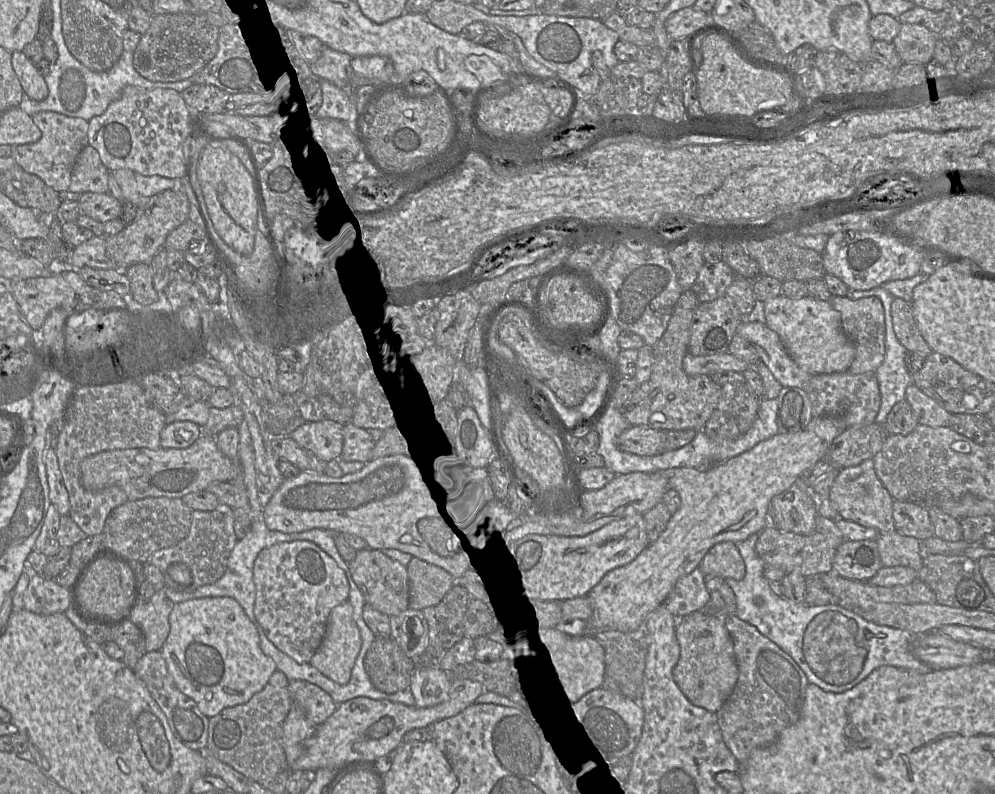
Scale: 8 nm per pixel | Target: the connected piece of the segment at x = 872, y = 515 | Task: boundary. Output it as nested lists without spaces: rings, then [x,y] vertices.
[[[873,459],[840,469],[829,491],[829,499],[840,519],[873,528],[879,535],[896,531],[893,522],[893,498],[877,477]]]

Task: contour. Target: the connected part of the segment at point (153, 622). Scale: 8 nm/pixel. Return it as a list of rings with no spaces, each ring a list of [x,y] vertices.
[[[161,589],[148,601],[140,601],[132,611],[130,621],[142,630],[147,652],[162,649],[170,632],[169,615],[174,605]]]

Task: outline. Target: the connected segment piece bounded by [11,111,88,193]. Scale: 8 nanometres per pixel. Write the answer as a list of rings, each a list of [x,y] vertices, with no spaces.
[[[40,111],[32,116],[41,131],[39,141],[12,147],[12,157],[25,172],[40,178],[47,186],[60,193],[67,191],[76,160],[88,145],[88,122],[53,111]]]

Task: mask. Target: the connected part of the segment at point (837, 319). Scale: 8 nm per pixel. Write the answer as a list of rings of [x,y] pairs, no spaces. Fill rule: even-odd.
[[[783,295],[765,304],[766,325],[775,331],[789,356],[810,375],[846,372],[855,357],[855,347],[845,334],[840,313],[830,302],[809,295],[791,299]]]

